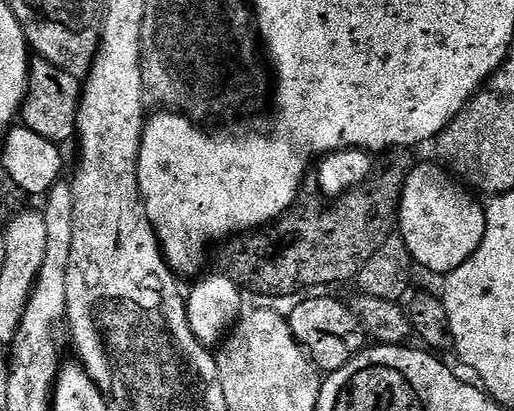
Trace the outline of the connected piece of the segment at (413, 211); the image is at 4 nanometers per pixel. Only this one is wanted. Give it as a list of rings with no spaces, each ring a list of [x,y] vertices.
[[[441,165],[418,166],[407,173],[397,229],[419,267],[445,276],[460,268],[460,264],[480,248],[486,231],[486,211],[477,197],[468,200],[470,194],[471,191],[455,181]]]

